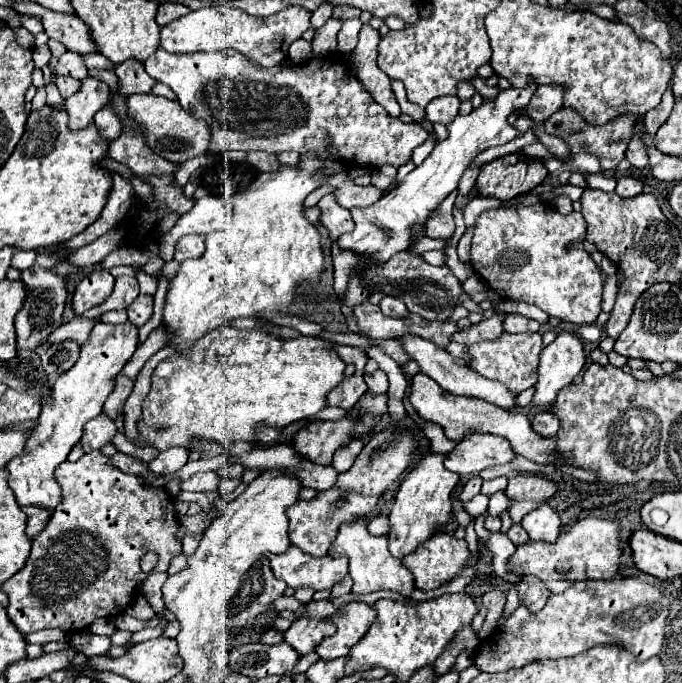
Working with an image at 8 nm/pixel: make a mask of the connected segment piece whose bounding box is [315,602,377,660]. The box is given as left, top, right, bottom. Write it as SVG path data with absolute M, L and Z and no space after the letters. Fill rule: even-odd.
M347 602L329 616L335 624L335 634L325 636L317 646L317 654L323 660L335 660L349 656L351 648L367 634L367 630L377 620L377 610L367 602Z

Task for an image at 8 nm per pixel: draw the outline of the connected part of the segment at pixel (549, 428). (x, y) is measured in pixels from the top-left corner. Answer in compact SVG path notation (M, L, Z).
M551 412L535 414L533 430L543 438L555 438L557 432L559 432L559 418L555 414L551 414Z

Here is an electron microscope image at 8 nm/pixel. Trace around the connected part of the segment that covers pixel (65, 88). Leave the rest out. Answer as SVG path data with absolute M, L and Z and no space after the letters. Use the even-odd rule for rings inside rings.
M57 76L57 86L59 86L61 96L67 98L67 96L71 96L71 94L75 94L79 90L81 82L75 80L75 78L71 78L71 76Z

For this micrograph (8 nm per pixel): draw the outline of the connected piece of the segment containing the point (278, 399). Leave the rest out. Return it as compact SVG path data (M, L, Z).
M221 326L219 330L205 334L195 350L191 350L189 358L179 358L179 354L175 354L157 364L151 376L151 390L143 402L143 416L137 424L143 438L143 444L139 446L151 444L157 450L167 450L171 446L187 448L187 442L193 436L217 440L221 444L231 444L235 440L253 442L253 428L257 422L283 428L327 408L327 394L345 378L345 368L347 364L323 338L299 336L281 340L261 330Z

